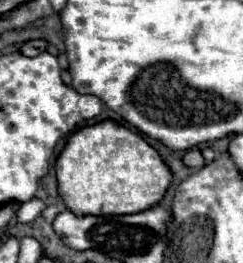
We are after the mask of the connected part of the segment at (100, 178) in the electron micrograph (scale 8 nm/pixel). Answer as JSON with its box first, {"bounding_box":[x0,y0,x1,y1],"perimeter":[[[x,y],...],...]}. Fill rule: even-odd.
{"bounding_box":[55,120,173,216],"perimeter":[[[113,120],[85,126],[65,144],[55,164],[59,194],[75,216],[137,214],[161,202],[173,174],[159,152],[139,134]]]}

